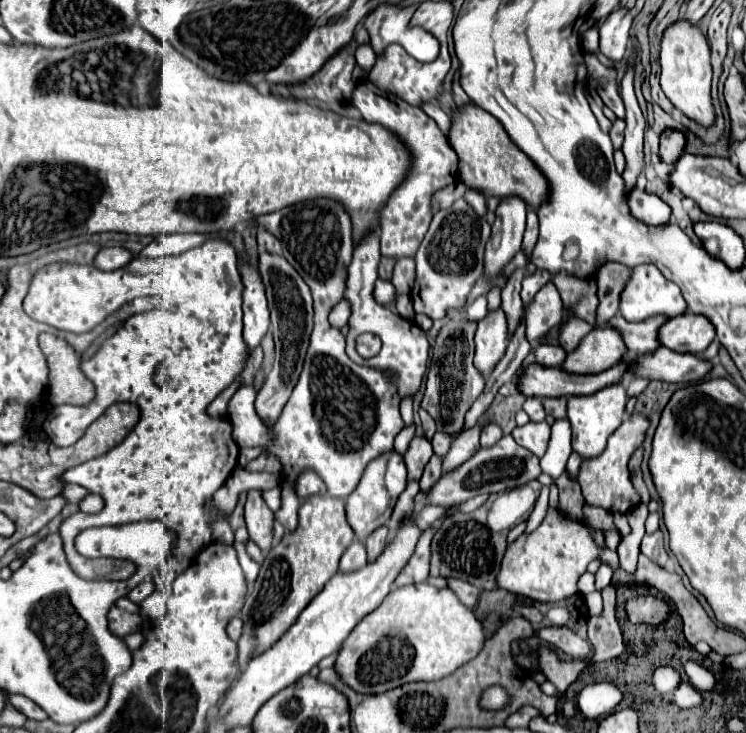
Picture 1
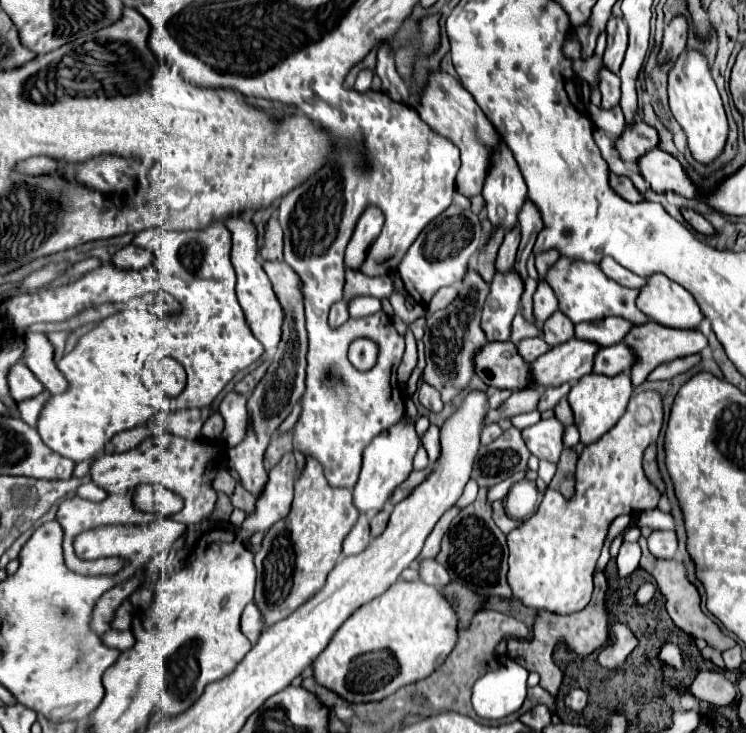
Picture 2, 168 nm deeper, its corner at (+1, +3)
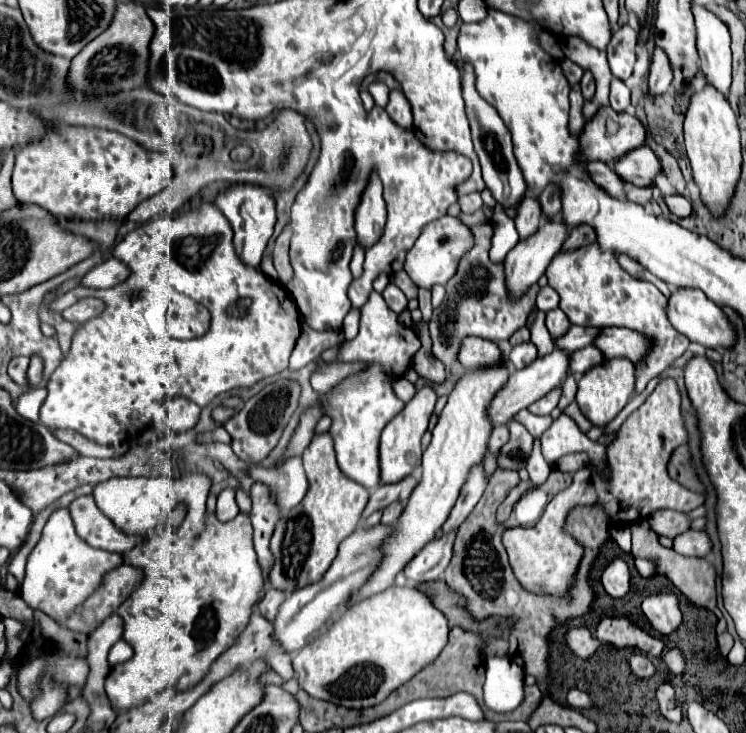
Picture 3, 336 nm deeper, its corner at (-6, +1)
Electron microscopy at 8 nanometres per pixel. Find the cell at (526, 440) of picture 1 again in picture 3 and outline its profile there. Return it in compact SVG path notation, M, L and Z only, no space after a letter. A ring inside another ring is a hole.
M561 414L557 420L553 420L549 430L545 430L539 440L541 440L543 458L549 464L571 452L587 452L591 462L603 472L607 472L605 446L599 442L591 442L569 416Z

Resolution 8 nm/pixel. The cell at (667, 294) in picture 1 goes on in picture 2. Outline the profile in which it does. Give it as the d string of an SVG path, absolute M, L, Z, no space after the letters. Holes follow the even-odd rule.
M662 274L648 278L648 284L640 288L636 306L650 316L650 320L680 330L698 330L704 314L694 302L694 296L680 284L668 280Z

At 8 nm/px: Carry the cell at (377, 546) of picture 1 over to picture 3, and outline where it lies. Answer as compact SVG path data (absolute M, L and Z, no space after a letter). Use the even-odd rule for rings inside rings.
M391 504L389 508L385 508L383 516L381 516L381 524L383 526L393 526L397 522L401 510L403 510L403 504Z

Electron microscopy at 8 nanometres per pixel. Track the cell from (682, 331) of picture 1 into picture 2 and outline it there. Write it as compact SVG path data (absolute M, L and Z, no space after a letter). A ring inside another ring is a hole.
M658 322L634 326L634 330L630 330L630 334L626 336L624 344L628 344L630 350L634 350L634 354L638 354L638 366L632 366L632 370L630 370L634 386L640 386L658 364L666 364L666 362L672 362L674 358L702 352L708 346L708 342L700 330L676 330L676 328L666 328Z

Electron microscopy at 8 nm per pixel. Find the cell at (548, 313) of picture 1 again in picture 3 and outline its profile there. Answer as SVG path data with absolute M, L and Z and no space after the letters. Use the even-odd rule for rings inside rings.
M551 286L541 288L537 294L537 308L543 312L549 312L549 310L555 310L557 306L559 306L559 294Z

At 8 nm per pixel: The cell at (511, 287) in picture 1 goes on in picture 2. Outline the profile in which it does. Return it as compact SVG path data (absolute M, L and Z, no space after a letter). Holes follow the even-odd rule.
M518 226L514 230L508 230L504 236L504 242L498 250L498 258L496 258L496 270L506 272L514 268L514 260L516 260L516 250L520 244L520 230Z

